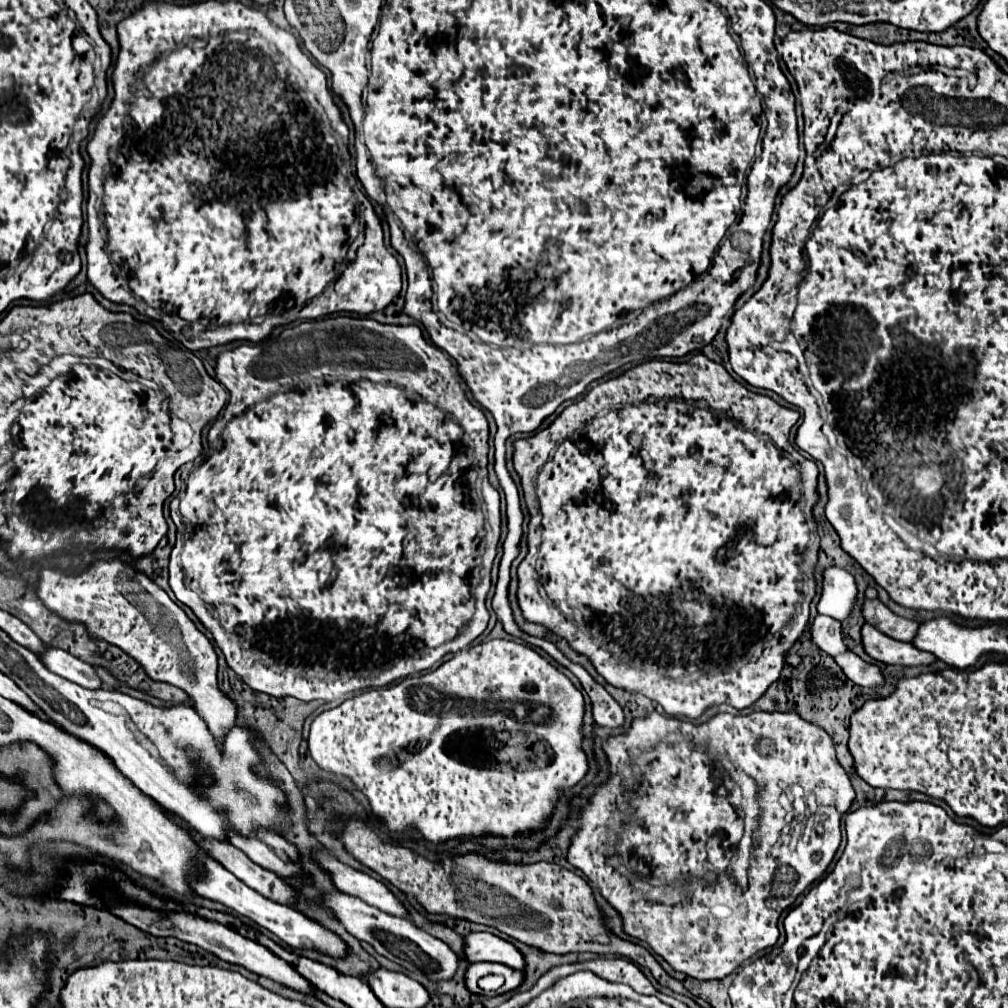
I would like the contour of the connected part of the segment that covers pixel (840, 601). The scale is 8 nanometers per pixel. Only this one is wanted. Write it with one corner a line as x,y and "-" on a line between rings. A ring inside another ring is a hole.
834,566
824,572
818,614
826,614
838,622
844,622
852,614
856,598
858,598
856,582
846,570

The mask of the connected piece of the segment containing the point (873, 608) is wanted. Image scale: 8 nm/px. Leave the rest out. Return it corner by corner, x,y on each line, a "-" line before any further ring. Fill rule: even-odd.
866,600
864,602
864,618
868,624
884,632
886,636
902,642
912,642
918,632
918,622
906,620
890,612
880,600

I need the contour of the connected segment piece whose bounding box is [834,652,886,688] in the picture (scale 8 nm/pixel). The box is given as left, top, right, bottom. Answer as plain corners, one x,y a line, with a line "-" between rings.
846,652
842,656
836,656
834,660
842,666
842,670
846,672
846,676
850,680
854,680
854,684
868,686
868,688
880,688
880,686
886,684
886,678
884,678
882,670
876,664
864,662
854,652

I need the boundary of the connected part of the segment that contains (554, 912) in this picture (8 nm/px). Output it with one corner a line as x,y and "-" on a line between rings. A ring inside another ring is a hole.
350,820
346,824
344,846
350,854
354,854
354,858
378,872
396,888
406,894
414,894
432,914
450,914
454,918
466,918
470,922
494,926
510,938
552,954
594,952
600,956
624,956
634,964
648,968
662,986
690,996
690,992
678,980
670,978
668,972
654,960
654,956
646,948
618,938
608,928
606,916
596,904
588,882
558,864
496,864
478,854
456,856
442,864
432,864
409,848
380,840
358,820

